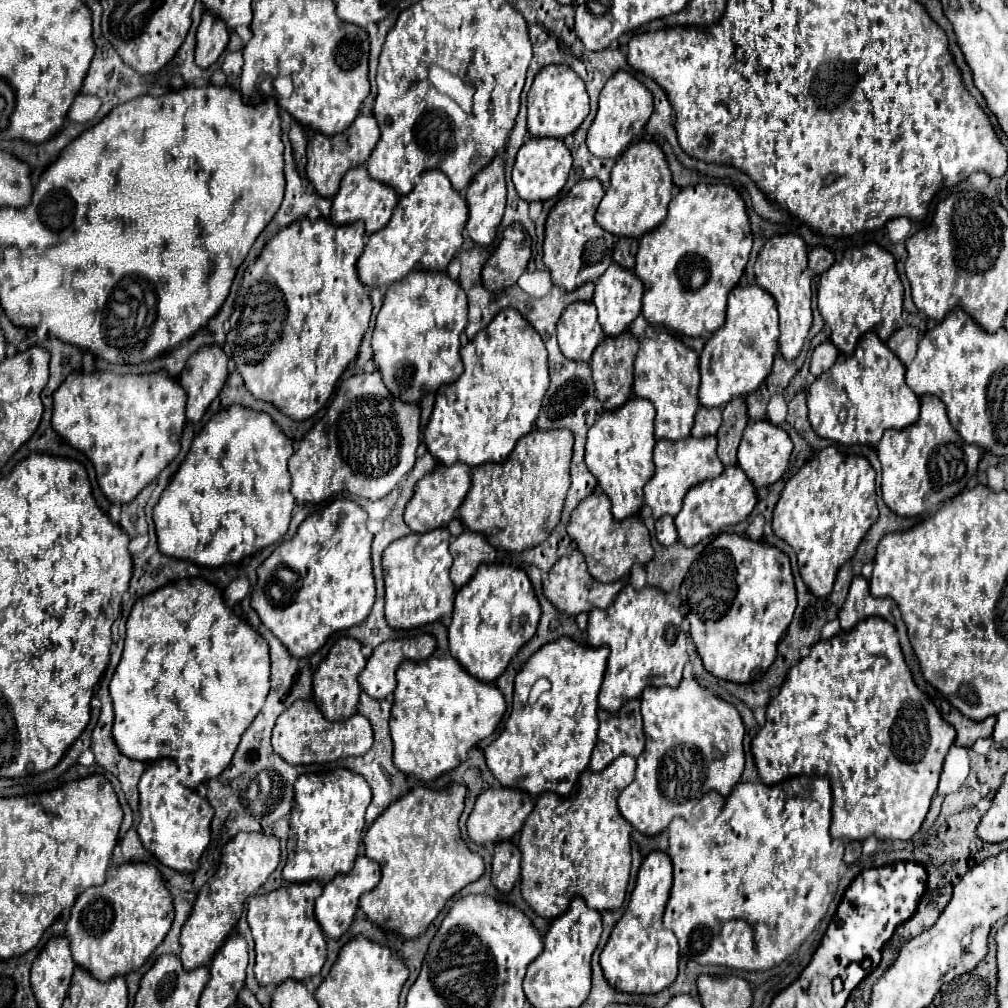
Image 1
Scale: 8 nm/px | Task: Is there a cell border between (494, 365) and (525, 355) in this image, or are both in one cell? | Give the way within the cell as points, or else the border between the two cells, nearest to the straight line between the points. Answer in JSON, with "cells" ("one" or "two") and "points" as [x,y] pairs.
{"cells":"one","points":[[510,360]]}

